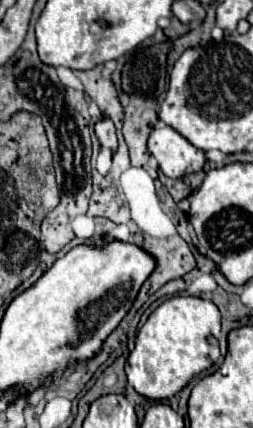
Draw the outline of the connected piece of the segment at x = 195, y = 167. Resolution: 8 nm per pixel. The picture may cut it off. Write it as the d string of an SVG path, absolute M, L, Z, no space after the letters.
M160 125L148 139L150 153L158 159L160 171L168 177L184 177L196 173L206 163L206 153L194 147L170 125Z

